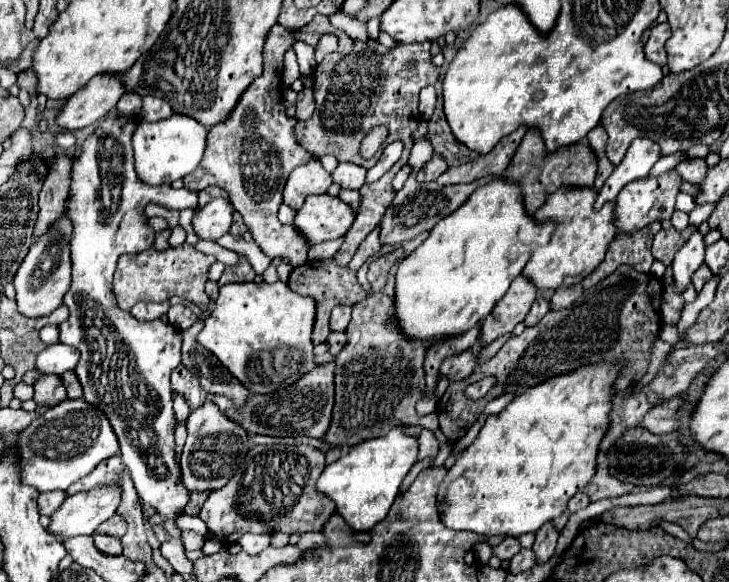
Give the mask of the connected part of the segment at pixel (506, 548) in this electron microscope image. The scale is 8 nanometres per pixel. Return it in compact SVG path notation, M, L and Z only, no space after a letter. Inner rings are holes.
M508 536L504 538L496 548L494 548L494 556L498 556L500 560L510 560L514 554L518 554L522 550L520 546L520 540L514 538L514 536Z

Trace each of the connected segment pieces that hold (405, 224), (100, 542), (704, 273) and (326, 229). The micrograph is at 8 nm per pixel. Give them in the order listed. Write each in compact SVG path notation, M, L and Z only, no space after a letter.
M412 174L404 188L396 192L392 204L388 206L386 214L380 220L380 242L382 244L402 244L406 240L416 238L424 230L432 230L444 216L452 214L476 188L480 188L484 180L476 180L470 184L456 184L456 186L440 186L438 182L418 182Z
M96 532L92 538L94 538L96 548L102 550L102 552L106 552L106 554L120 554L120 552L122 552L122 544L120 544L120 540L114 538L114 536L104 536L104 534Z
M702 264L702 266L698 268L698 272L694 272L694 280L692 280L692 284L694 284L696 290L702 290L704 284L706 284L710 278L712 278L710 268L706 268L706 264Z
M316 194L306 198L304 206L296 214L294 226L308 238L310 244L318 244L344 236L354 218L356 214L352 206L342 202L340 196Z

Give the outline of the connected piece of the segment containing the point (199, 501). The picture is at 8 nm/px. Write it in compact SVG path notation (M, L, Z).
M208 491L192 492L188 504L184 508L184 513L189 516L197 516L201 507L209 496Z

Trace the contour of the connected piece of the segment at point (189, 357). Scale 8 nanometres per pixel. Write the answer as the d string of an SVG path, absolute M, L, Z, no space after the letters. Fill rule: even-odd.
M198 320L190 328L182 330L182 362L200 380L202 388L206 388L208 394L228 396L236 408L242 408L250 396L250 390L242 386L240 380L236 380L210 350L196 342L196 336L202 332L202 326L204 322Z

